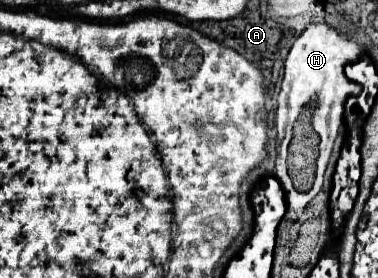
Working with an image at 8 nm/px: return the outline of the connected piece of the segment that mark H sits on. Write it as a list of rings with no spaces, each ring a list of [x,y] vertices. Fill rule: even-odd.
[[[312,22],[308,24],[302,34],[294,40],[286,64],[284,64],[284,80],[282,80],[282,90],[278,94],[278,108],[276,108],[276,178],[280,180],[284,192],[286,192],[286,202],[288,202],[288,212],[286,212],[286,220],[294,220],[302,214],[302,210],[306,208],[306,204],[320,192],[322,188],[322,176],[326,170],[326,164],[330,160],[330,152],[332,152],[332,144],[338,136],[338,130],[342,126],[342,114],[344,114],[344,102],[350,96],[350,80],[344,76],[344,66],[348,62],[358,60],[358,56],[362,54],[362,46],[358,42],[354,42],[348,34],[332,28],[326,22]],[[306,102],[316,102],[318,108],[314,112],[314,120],[312,126],[316,130],[316,134],[320,136],[320,154],[318,154],[318,162],[316,162],[316,178],[312,182],[312,186],[302,192],[296,190],[296,186],[292,184],[290,176],[288,176],[288,168],[286,168],[286,156],[288,156],[288,144],[292,140],[292,126],[300,116],[300,108],[306,106]]]

